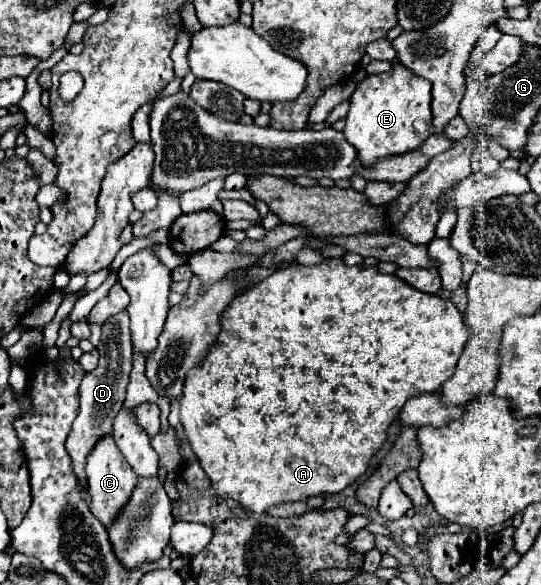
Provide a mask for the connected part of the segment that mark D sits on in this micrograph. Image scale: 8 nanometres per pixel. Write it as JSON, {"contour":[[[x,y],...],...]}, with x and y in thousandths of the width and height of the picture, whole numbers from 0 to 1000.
{"contour":[[[224,532],[216,538],[205,538],[187,566],[187,583],[179,590],[183,600],[183,624],[176,634],[161,638],[150,662],[146,662],[146,675],[150,675],[150,699],[142,716],[135,720],[135,733],[124,747],[124,771],[135,785],[135,802],[146,815],[146,822],[157,819],[157,778],[165,774],[165,768],[198,740],[209,737],[205,723],[209,713],[216,709],[216,703],[224,699],[227,685],[231,685],[231,662],[238,655],[238,634],[246,624],[246,590],[242,590],[242,569],[238,569],[238,535]]]}

